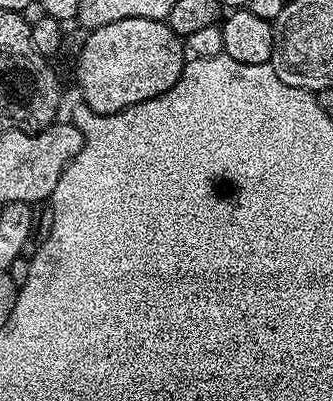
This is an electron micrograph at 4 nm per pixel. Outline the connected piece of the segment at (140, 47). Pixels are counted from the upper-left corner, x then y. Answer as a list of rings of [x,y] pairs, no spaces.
[[[130,18],[105,24],[86,35],[75,66],[82,105],[98,114],[116,114],[133,104],[153,100],[173,84],[183,71],[185,46],[166,21]]]

